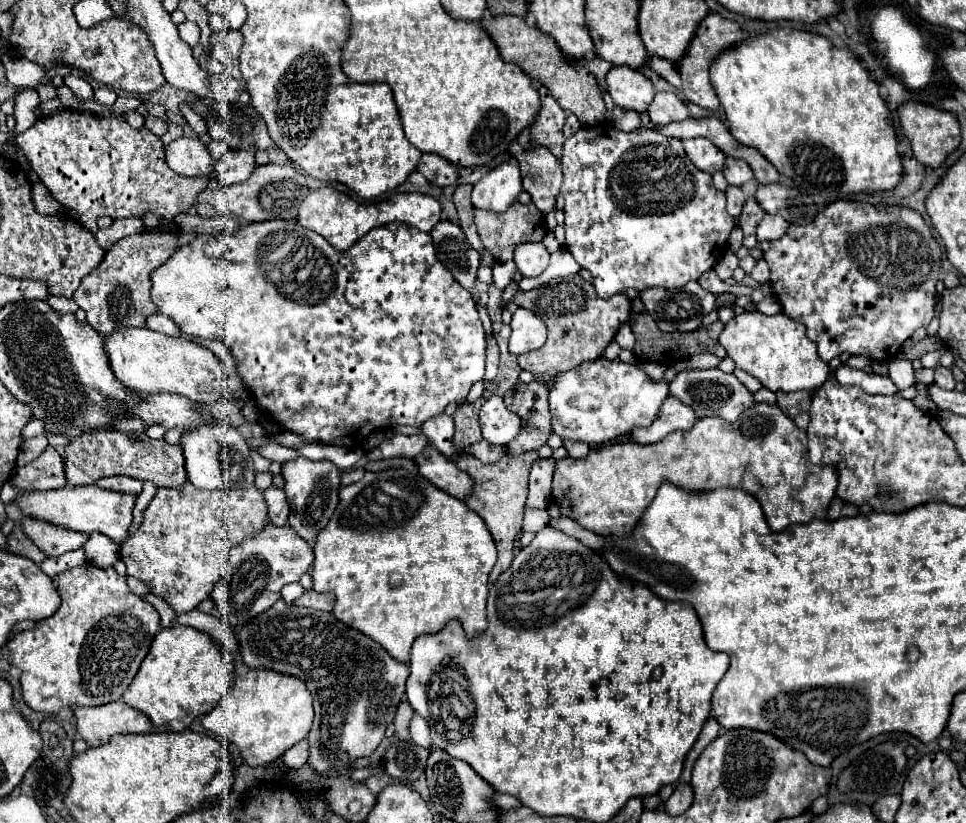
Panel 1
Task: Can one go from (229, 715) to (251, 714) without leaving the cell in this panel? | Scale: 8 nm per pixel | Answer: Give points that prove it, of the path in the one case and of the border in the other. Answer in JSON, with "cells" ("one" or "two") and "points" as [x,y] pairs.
{"cells":"one","points":[[239,719]]}

